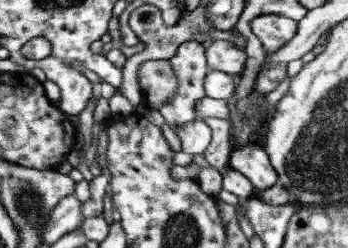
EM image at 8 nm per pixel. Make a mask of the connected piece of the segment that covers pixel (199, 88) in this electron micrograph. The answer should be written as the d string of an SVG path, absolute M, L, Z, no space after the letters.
M196 40L182 43L177 53L170 59L172 68L175 70L178 79L178 88L175 95L160 107L160 112L166 117L171 129L175 132L186 126L186 123L199 119L195 106L199 99L206 96L205 80L210 72L206 56L207 46Z

